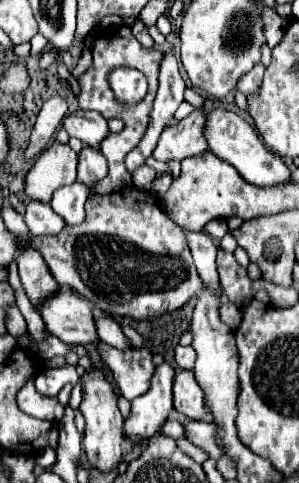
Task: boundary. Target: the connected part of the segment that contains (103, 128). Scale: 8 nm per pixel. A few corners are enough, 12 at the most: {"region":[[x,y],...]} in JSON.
{"region":[[76,111],[64,119],[70,137],[100,147],[108,121],[98,111]]}

